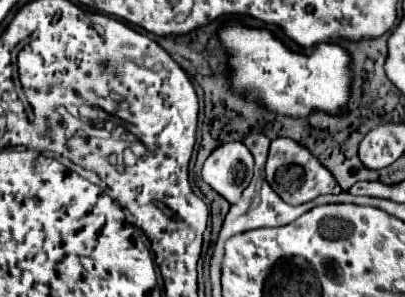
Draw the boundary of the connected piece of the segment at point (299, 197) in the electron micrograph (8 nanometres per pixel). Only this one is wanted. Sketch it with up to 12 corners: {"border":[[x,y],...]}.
{"border":[[274,139],[270,187],[288,203],[342,193],[332,173],[302,145]]}

